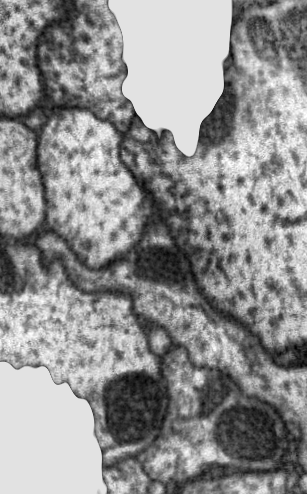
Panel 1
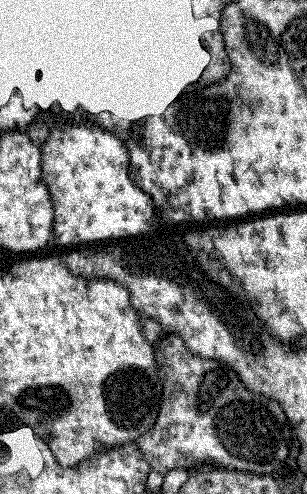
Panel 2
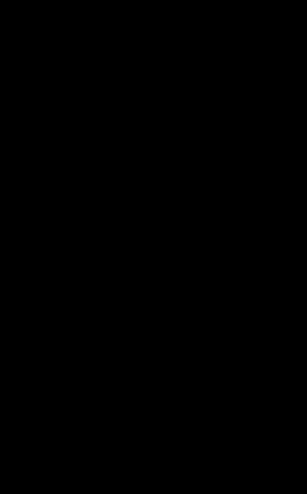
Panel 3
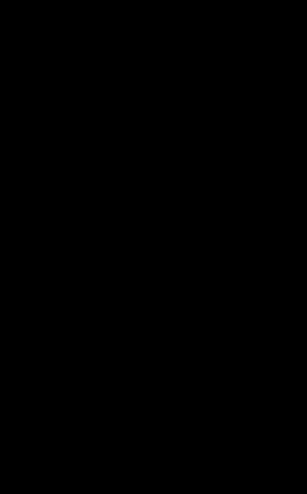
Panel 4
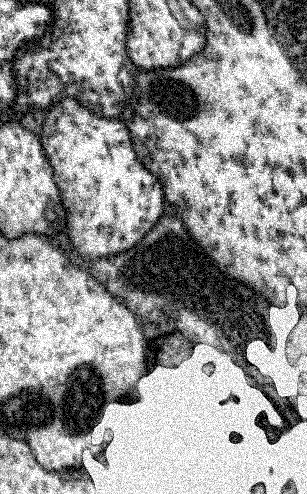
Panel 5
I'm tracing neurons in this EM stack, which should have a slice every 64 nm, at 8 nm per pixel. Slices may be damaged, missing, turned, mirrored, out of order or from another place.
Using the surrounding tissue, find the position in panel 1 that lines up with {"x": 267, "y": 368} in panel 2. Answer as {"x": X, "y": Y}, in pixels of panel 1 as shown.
{"x": 266, "y": 373}

